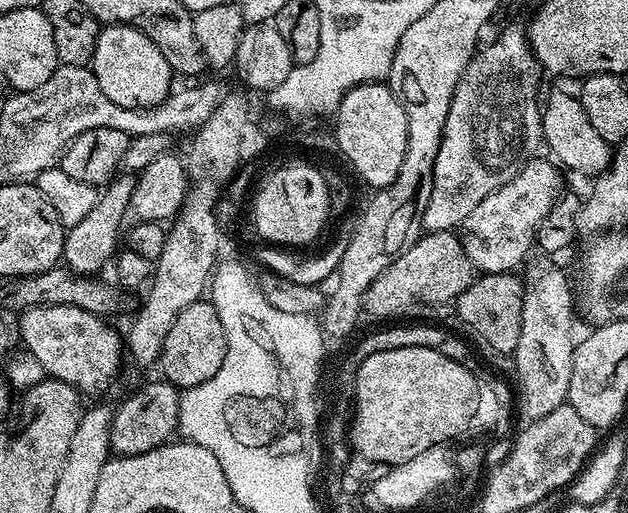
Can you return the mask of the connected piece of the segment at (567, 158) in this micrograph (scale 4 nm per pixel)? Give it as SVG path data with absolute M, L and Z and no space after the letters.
M553 92L547 96L544 97L541 109L541 135L544 147L553 151L552 159L562 169L570 168L581 176L589 176L588 178L600 176L609 166L611 146L603 138L599 138L595 126L587 122L587 114L580 99L569 92Z

